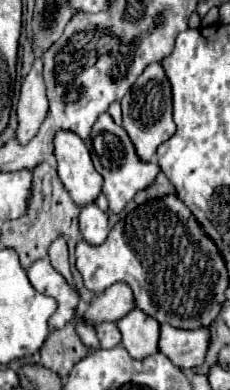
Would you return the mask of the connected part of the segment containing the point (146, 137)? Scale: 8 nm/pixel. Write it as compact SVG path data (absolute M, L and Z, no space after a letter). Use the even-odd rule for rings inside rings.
M159 62L149 64L143 70L143 74L131 86L129 94L125 94L125 98L121 100L121 106L123 106L123 128L131 136L139 158L149 162L155 156L157 146L165 142L165 138L171 138L175 132L175 122L171 118L171 86Z

